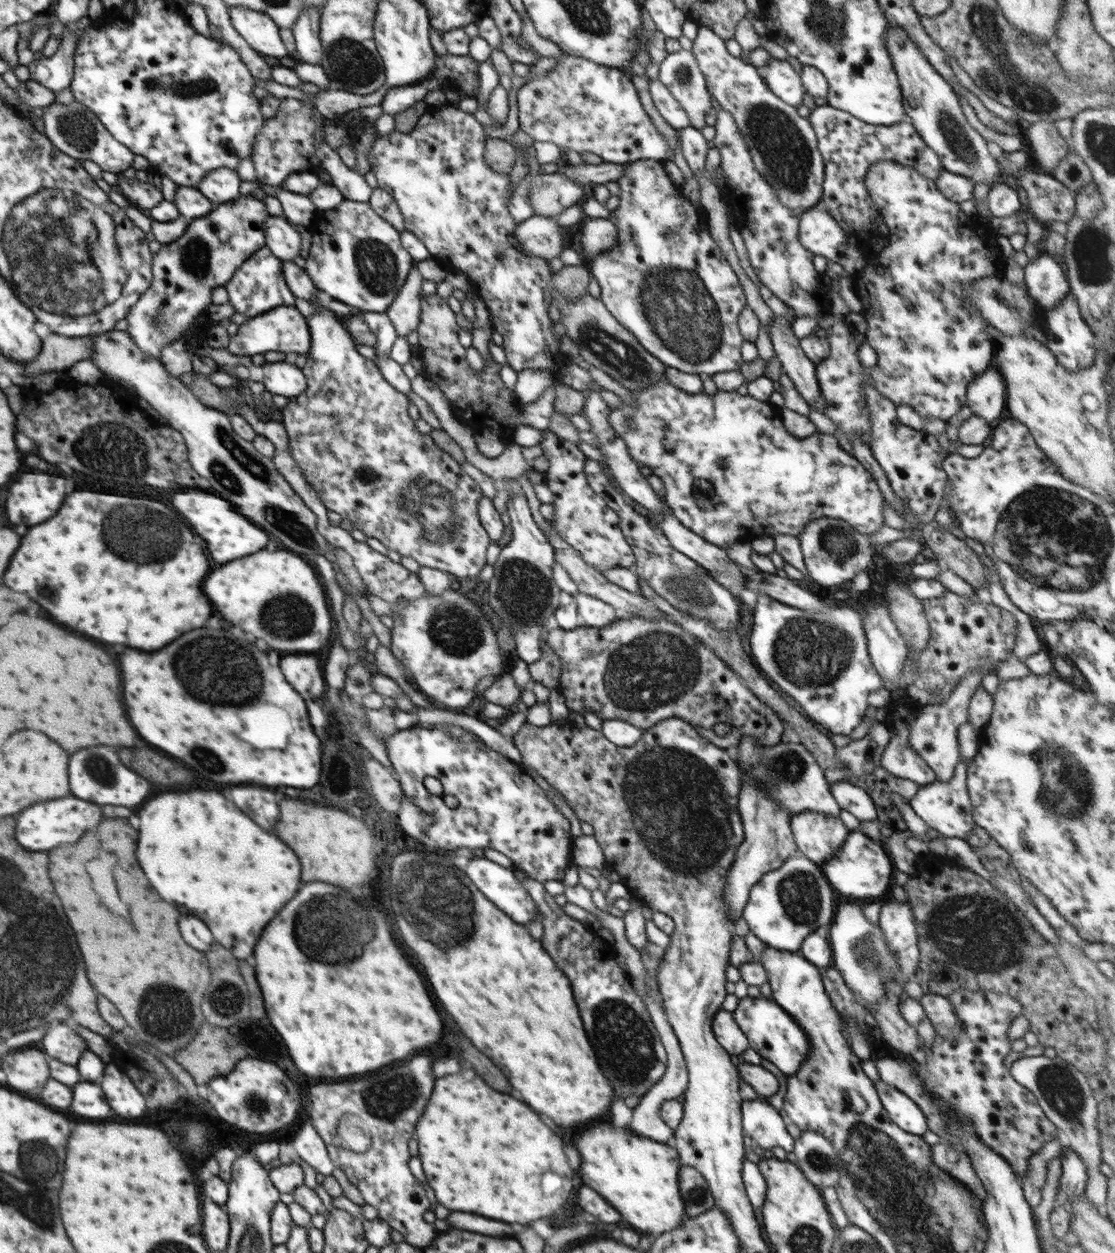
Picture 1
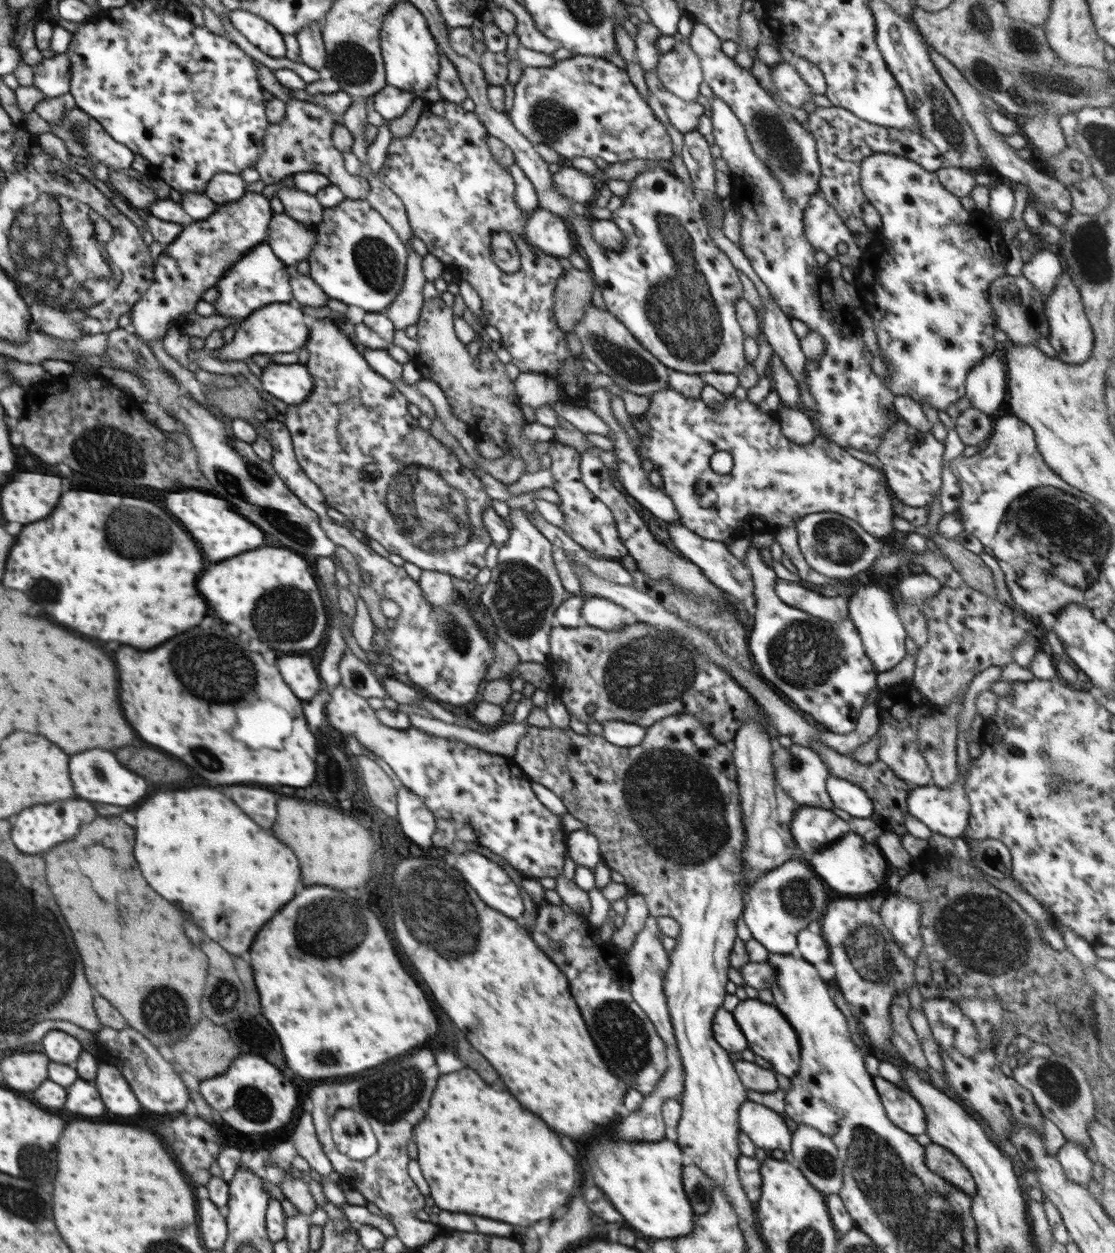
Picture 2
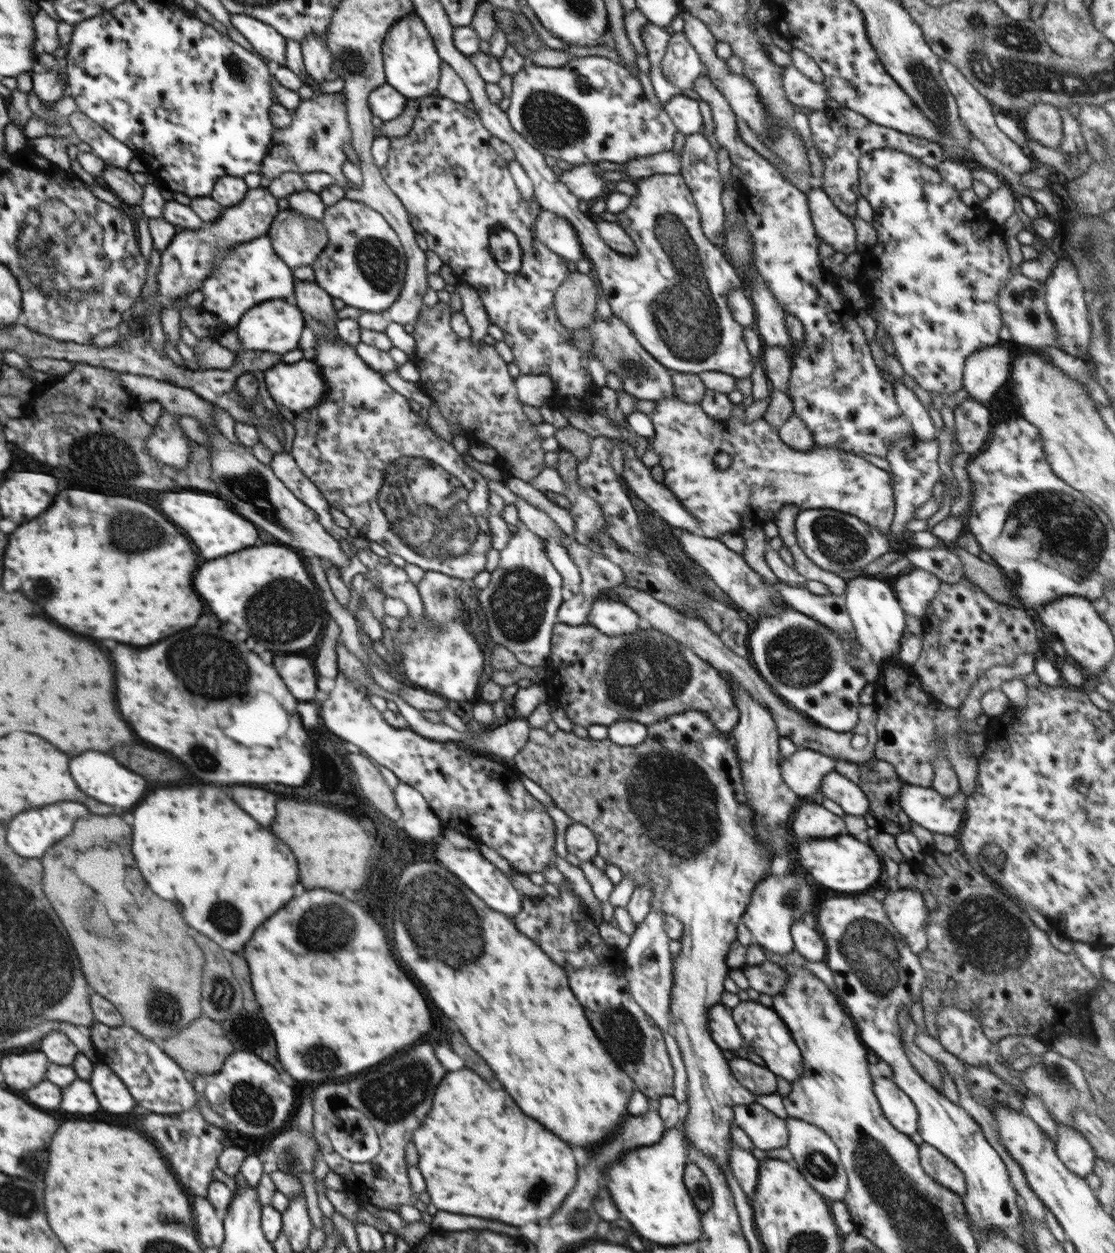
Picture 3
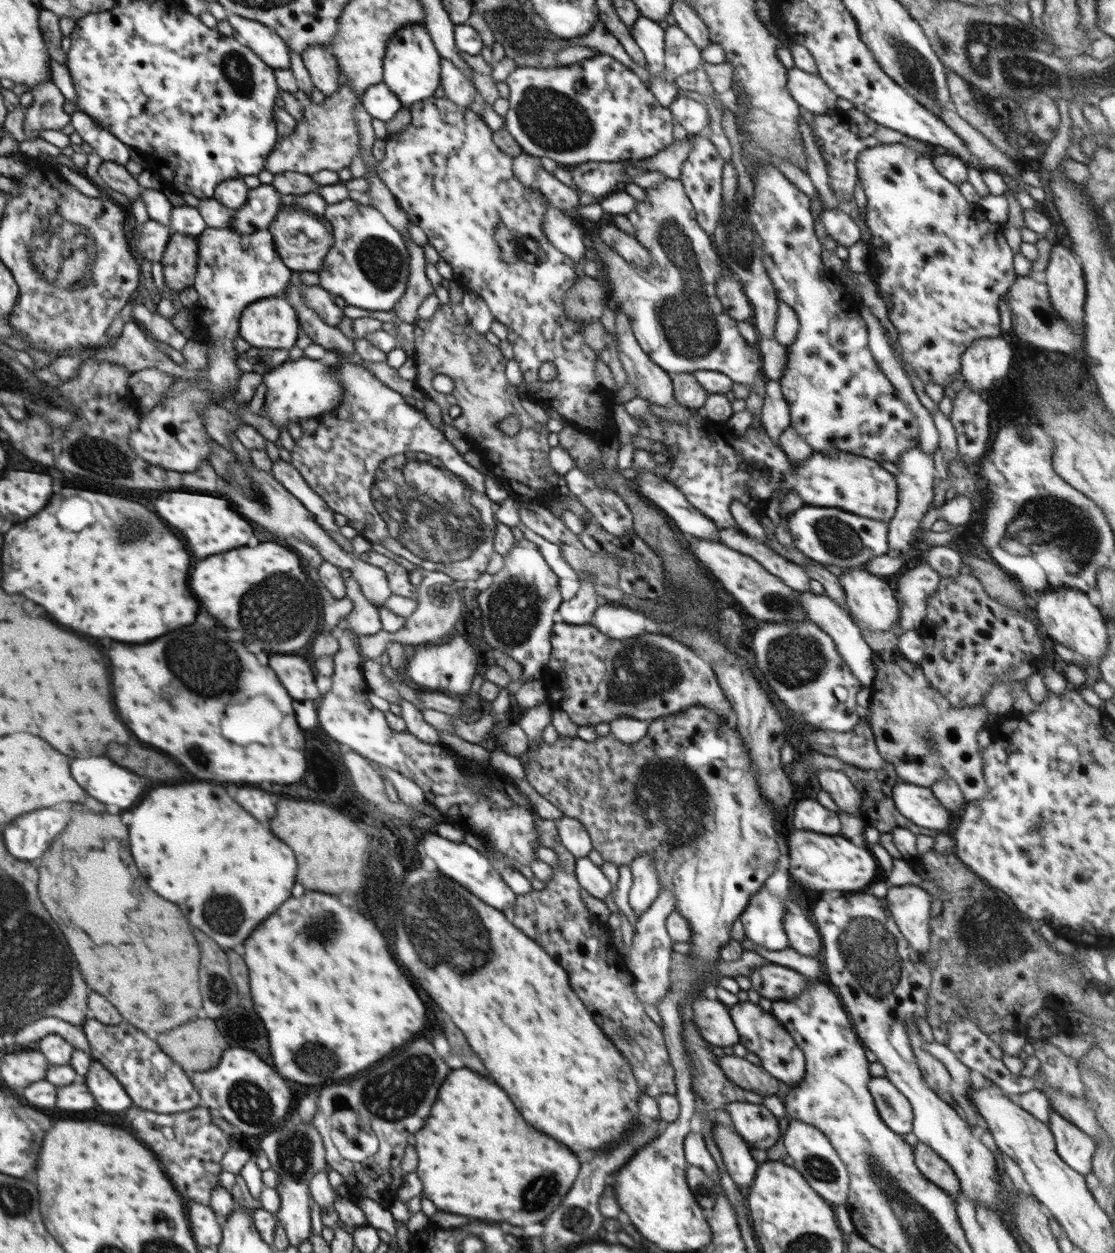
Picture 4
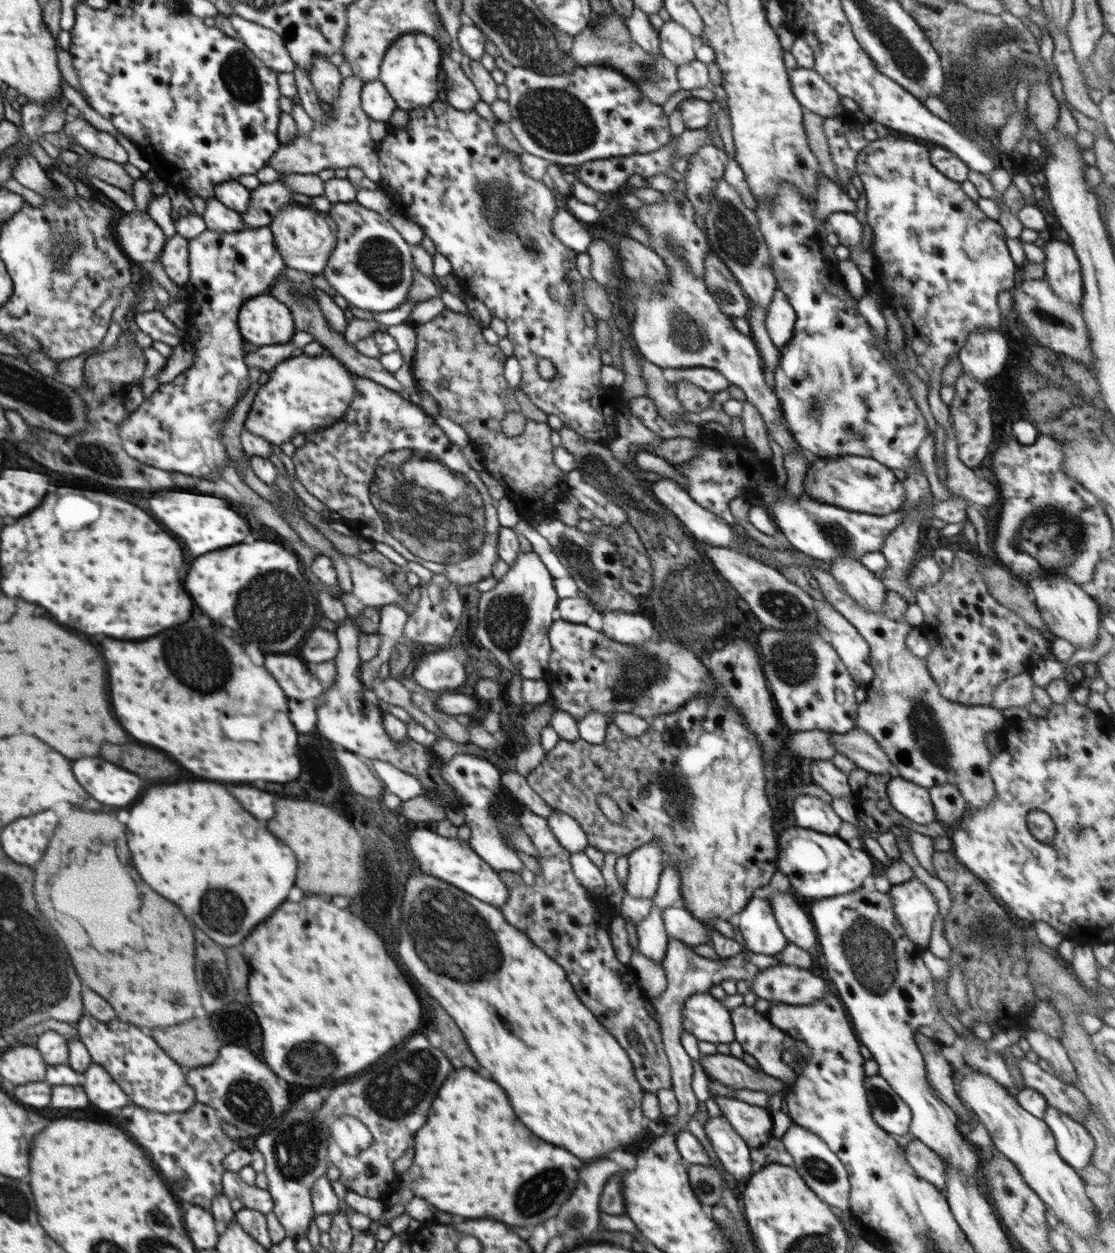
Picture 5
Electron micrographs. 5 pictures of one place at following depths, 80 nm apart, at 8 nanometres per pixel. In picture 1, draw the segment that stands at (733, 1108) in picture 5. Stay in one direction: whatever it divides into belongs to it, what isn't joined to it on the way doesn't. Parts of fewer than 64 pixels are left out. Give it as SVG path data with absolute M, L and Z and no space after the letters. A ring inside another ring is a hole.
M760 1096L741 1104L743 1129L761 1149L783 1148L793 1152L795 1132L783 1113Z

